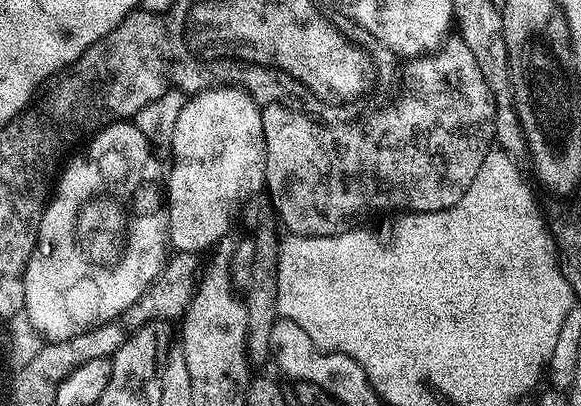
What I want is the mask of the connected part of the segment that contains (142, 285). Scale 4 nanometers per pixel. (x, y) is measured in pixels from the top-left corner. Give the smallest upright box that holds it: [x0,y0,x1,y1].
[24,122,168,342]

